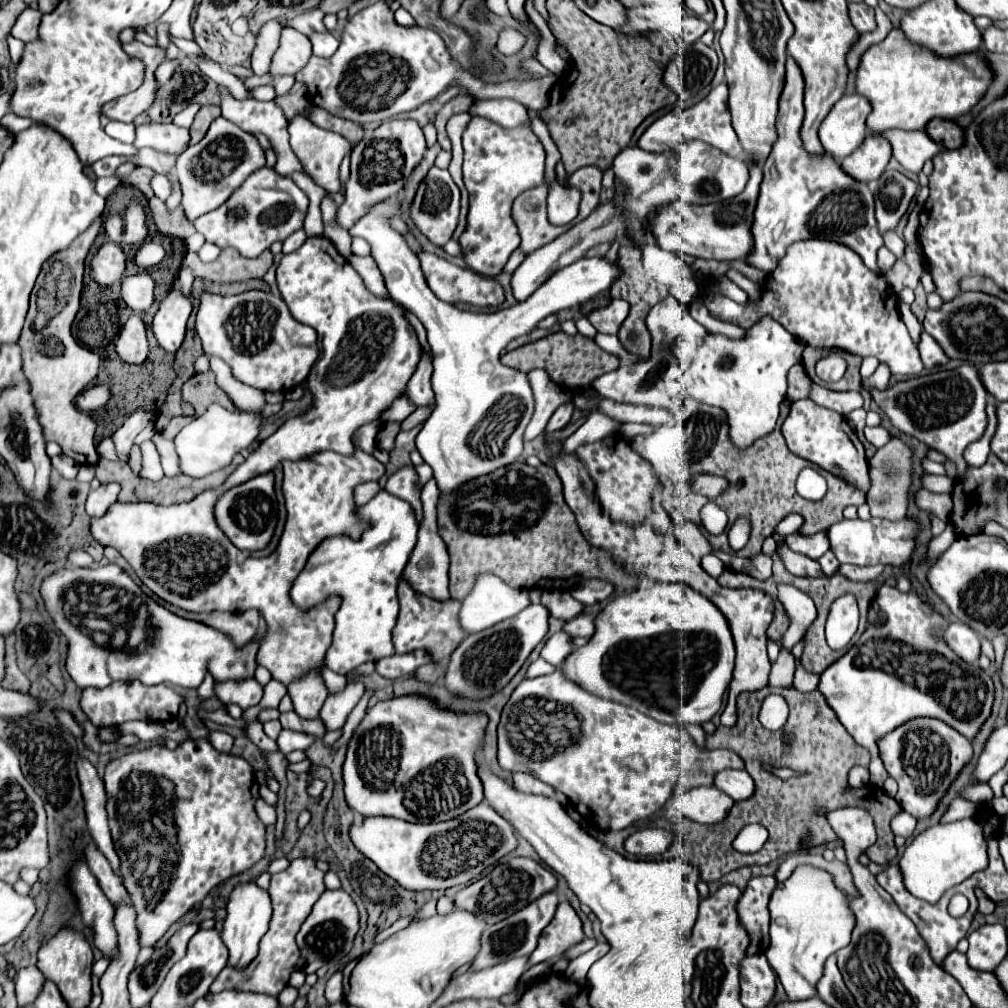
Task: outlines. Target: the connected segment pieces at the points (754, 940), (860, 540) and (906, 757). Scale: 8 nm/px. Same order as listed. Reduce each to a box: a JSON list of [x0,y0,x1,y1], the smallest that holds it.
[[737,877,777,955],[827,519,919,567],[879,719,973,817]]

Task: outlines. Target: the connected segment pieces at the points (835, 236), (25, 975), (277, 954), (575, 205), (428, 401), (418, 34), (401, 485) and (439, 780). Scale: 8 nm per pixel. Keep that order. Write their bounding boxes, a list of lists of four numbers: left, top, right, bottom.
[[745,57,883,273],[15,967,45,1005],[211,857,325,997],[549,183,579,225],[407,355,435,407],[295,1,553,125],[385,465,423,525],[343,695,489,823]]

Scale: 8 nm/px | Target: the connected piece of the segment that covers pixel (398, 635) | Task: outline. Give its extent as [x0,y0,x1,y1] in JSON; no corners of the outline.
[393,577,465,663]

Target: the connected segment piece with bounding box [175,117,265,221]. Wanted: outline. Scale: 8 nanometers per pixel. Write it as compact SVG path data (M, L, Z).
M217 117L207 135L197 143L191 145L187 151L183 151L175 161L175 171L181 183L183 199L181 207L189 221L195 221L197 217L217 209L223 205L233 189L237 189L253 171L261 169L265 165L265 151L259 145L259 141L239 129L235 123Z

